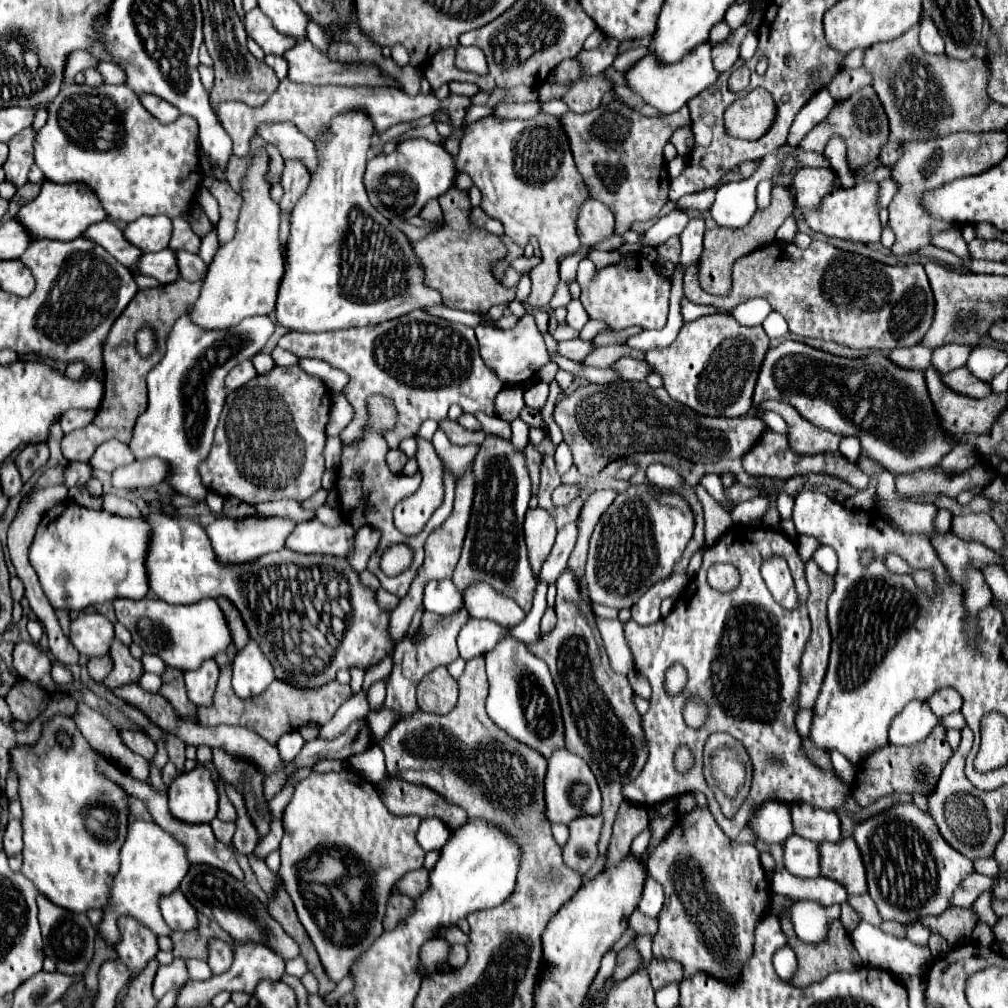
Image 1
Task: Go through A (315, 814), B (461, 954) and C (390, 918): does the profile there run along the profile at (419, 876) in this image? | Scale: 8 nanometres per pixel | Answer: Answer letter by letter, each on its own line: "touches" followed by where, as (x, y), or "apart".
A: touches (404, 874)
B: apart
C: touches (404, 893)

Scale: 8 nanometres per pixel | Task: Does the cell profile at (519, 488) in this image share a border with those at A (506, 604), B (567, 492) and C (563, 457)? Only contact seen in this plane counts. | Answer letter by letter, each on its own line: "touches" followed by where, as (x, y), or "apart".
A: touches (498, 590)
B: apart
C: apart

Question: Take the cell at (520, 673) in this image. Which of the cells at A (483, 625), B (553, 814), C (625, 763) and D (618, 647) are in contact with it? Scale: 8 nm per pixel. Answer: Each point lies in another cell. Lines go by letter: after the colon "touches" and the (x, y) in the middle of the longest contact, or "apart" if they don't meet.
A: touches (496, 644)
B: touches (554, 750)
C: touches (555, 688)
D: apart

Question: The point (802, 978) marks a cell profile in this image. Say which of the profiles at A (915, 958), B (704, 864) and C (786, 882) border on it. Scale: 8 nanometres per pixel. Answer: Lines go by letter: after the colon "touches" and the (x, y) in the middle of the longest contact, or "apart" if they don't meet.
A: touches (855, 949)
B: touches (768, 901)
C: touches (783, 894)

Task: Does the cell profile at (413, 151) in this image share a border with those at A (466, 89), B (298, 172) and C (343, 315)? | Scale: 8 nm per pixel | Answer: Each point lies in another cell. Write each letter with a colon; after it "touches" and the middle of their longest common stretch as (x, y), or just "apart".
A: apart
B: apart
C: touches (369, 199)

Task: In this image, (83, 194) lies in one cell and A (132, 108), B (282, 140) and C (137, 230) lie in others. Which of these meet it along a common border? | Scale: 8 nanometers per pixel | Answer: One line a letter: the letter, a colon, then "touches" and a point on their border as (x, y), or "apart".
A: touches (87, 186)
B: apart
C: apart

